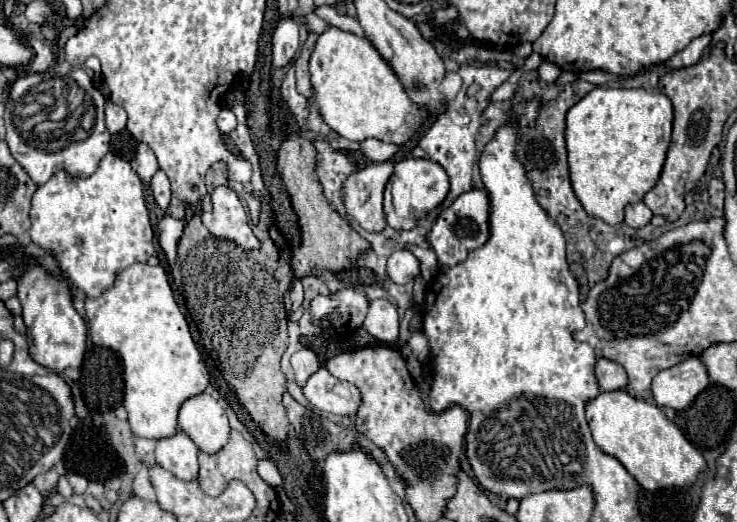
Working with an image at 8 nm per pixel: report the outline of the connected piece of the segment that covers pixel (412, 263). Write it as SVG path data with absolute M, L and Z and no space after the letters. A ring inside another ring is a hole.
M395 250L389 256L389 264L387 264L387 274L395 284L407 284L411 282L415 276L421 274L419 270L419 260L413 256L413 252L409 250Z

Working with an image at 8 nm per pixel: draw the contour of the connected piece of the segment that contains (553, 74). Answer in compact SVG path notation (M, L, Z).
M543 60L541 62L541 66L539 66L539 76L541 76L541 80L545 80L545 82L555 82L557 78L559 78L559 74L561 74L561 70L557 68L557 64L551 64L549 60Z

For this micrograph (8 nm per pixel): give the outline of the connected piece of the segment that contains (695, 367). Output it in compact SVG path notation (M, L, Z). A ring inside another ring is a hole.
M691 356L677 366L659 372L653 380L653 398L657 406L683 410L709 384L709 374L699 356Z

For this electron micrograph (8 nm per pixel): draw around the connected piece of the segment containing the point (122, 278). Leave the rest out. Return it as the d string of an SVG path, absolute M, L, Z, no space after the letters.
M135 264L117 274L113 288L99 298L85 300L85 316L95 346L107 346L123 358L123 406L135 436L161 440L175 436L177 412L185 400L207 390L209 370L195 346L187 320L181 314L165 270Z

